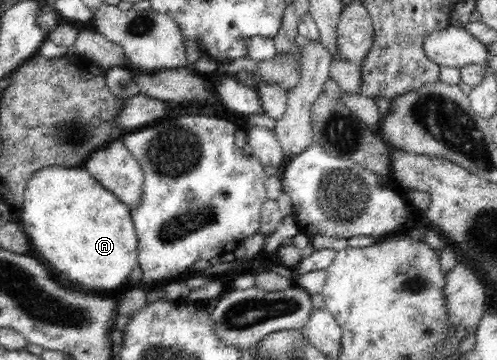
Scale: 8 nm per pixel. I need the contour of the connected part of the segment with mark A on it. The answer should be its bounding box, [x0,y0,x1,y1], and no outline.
[20,165,138,294]

